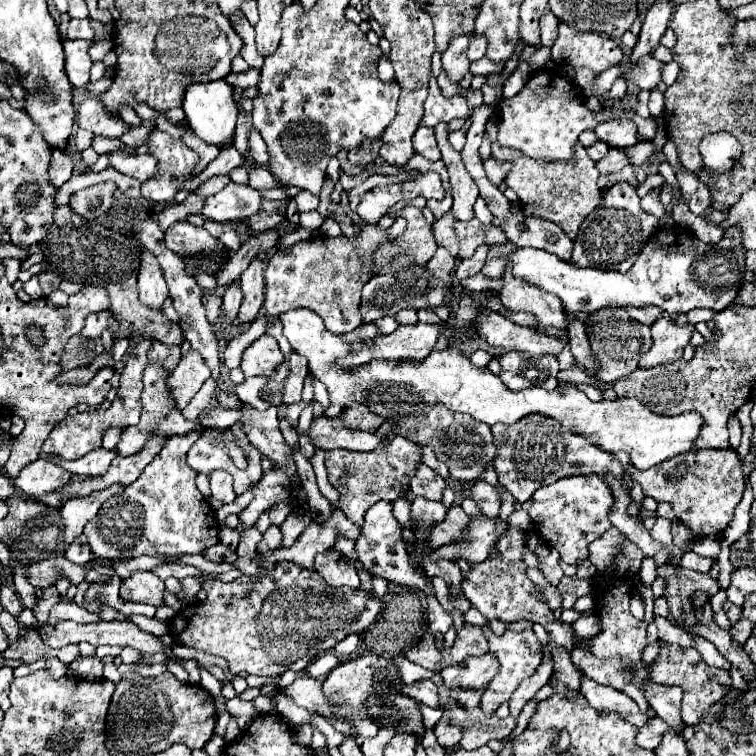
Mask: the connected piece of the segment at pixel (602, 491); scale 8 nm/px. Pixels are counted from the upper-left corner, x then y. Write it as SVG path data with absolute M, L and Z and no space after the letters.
M590 474L562 478L556 484L538 488L538 492L532 496L528 514L534 522L534 530L544 538L544 542L554 546L566 564L578 564L588 558L588 544L612 528L608 518L610 508L612 492L608 484L600 476Z

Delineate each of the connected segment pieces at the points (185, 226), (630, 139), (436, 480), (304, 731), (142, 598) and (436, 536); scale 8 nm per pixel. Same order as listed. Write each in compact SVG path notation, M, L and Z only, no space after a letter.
M176 222L164 232L164 242L168 248L180 256L194 256L200 252L212 254L222 250L224 244L212 238L204 228L198 228L190 222Z
M606 120L596 126L596 136L618 148L628 148L636 144L636 124L632 120Z
M420 464L420 468L416 470L416 474L412 476L412 482L410 482L410 492L414 496L422 496L422 498L434 500L434 502L442 502L444 488L446 488L446 482L426 464Z
M304 724L294 732L294 742L300 746L310 746L312 744L312 726Z
M134 572L128 580L122 580L120 598L138 604L152 604L156 608L164 606L164 582L152 572Z
M452 504L446 520L436 524L430 532L430 546L436 550L444 544L452 544L452 540L460 540L460 532L464 532L464 524L468 524L468 516L458 504Z

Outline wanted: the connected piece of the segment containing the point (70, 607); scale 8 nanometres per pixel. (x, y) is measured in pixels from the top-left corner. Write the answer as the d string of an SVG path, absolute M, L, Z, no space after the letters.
M60 602L56 604L56 608L52 608L48 624L56 624L60 620L72 620L78 624L90 624L90 622L100 622L98 614L90 614L88 610L84 610L82 606L78 606L76 602Z

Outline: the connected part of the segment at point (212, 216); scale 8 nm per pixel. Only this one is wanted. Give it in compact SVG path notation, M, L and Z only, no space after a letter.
M234 182L218 194L204 198L204 208L200 208L200 214L214 222L240 222L256 212L260 212L260 192Z

